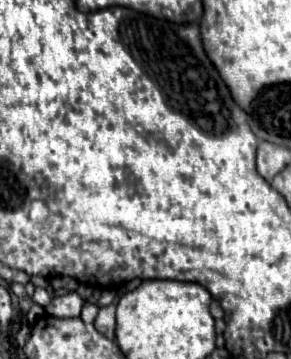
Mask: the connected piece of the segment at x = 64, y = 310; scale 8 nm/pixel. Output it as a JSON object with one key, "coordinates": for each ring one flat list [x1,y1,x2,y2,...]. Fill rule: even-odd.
{"coordinates":[[68,292,64,296,54,298,46,306,46,312,56,318,74,318,74,316,80,316,82,306,84,306,84,300,78,296,78,292]]}

